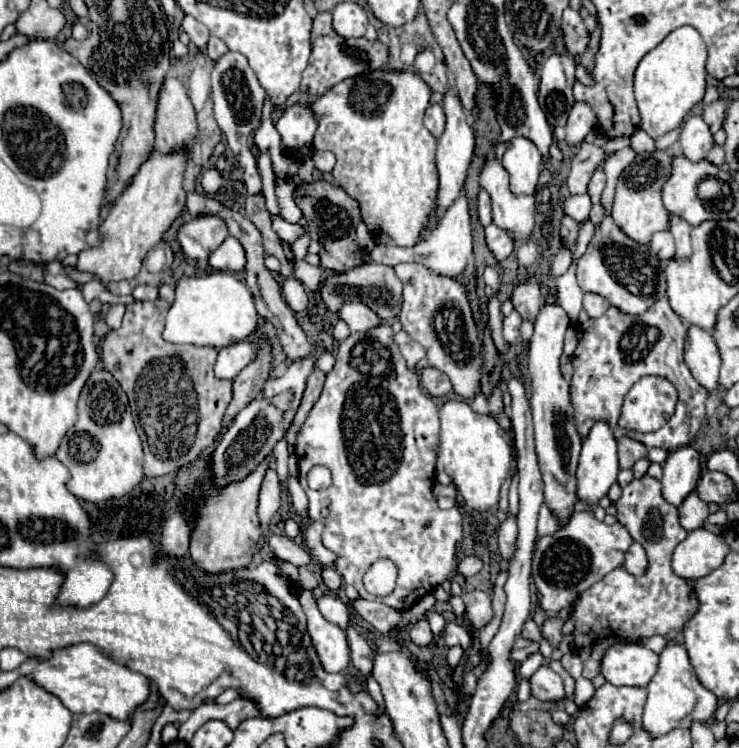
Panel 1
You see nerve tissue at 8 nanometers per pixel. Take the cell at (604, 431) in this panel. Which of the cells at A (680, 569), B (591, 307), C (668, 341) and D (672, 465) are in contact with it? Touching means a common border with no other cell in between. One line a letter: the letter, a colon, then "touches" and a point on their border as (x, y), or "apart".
A: apart
B: apart
C: touches (608, 425)
D: apart

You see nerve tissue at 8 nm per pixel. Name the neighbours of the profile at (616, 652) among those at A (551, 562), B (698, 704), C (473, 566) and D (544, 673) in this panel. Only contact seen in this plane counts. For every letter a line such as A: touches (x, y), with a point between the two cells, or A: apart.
A: apart
B: touches (656, 671)
C: apart
D: apart

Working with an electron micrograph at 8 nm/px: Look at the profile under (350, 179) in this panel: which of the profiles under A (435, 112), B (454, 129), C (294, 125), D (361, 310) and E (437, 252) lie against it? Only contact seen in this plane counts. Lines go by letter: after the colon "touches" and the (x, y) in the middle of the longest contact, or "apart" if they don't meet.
A: touches (426, 127)
B: touches (438, 176)
C: touches (316, 121)
D: apart
E: touches (399, 245)

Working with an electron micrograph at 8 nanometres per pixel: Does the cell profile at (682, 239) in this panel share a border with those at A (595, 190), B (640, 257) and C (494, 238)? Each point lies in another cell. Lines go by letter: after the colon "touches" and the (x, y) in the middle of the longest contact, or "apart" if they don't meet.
A: apart
B: apart
C: apart

